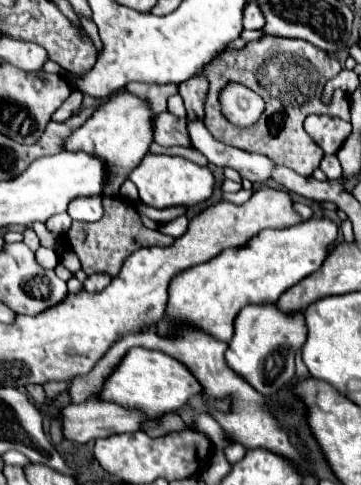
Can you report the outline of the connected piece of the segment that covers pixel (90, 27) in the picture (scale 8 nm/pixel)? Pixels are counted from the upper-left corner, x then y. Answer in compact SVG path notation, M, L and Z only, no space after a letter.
M78 16L78 18L83 28L92 39L93 43L95 43L95 49L97 49L97 53L101 53L101 51L103 51L103 43L101 43L101 39L98 34L98 29L94 21L90 19L85 19L85 17L81 16Z

